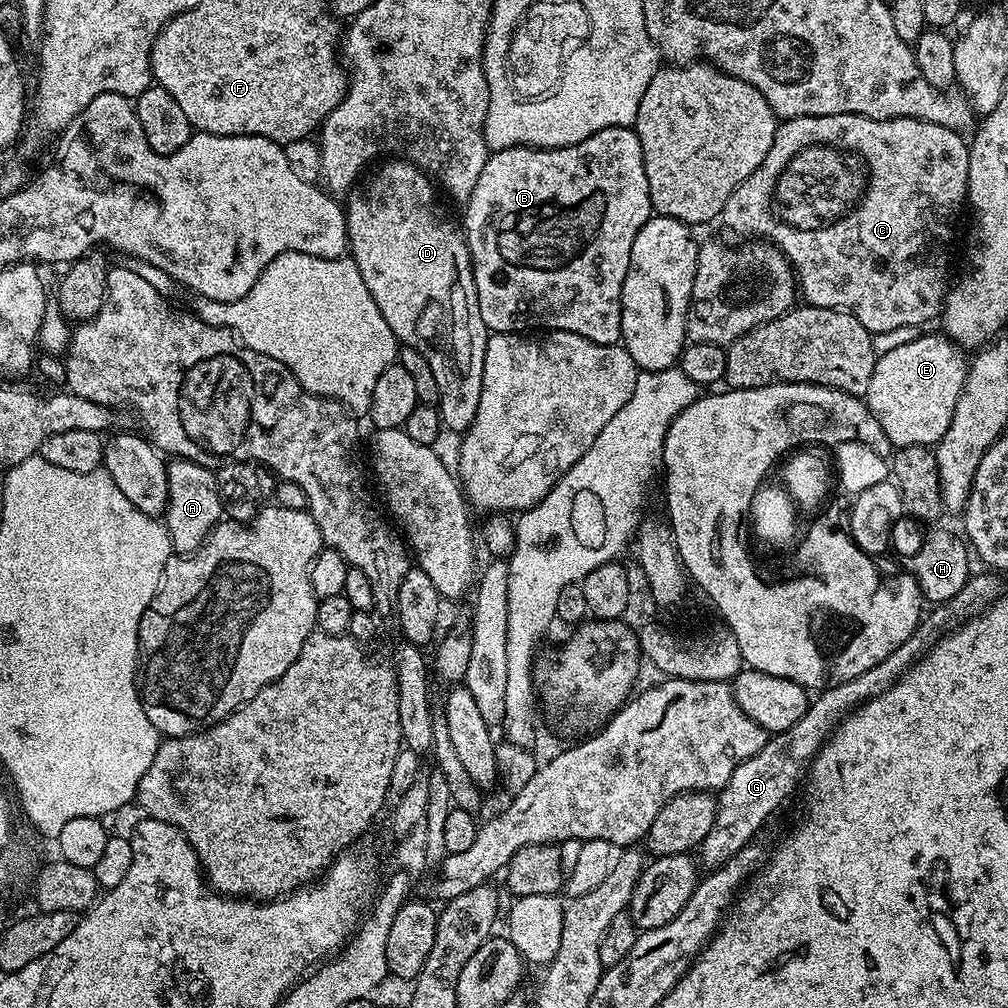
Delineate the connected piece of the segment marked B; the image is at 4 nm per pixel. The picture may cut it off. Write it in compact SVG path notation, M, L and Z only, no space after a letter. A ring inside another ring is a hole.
M631 127L598 130L598 134L586 138L580 144L571 144L565 148L522 147L492 152L486 166L482 166L482 174L478 174L478 182L474 182L474 190L463 208L462 231L467 239L468 253L472 259L478 310L489 333L524 334L529 330L551 330L573 332L590 342L599 344L614 344L620 340L620 295L626 270L630 266L630 250L634 246L634 238L638 230L642 230L642 226L654 212L646 186L642 142Z

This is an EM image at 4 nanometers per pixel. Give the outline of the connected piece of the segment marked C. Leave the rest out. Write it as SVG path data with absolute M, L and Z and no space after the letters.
M834 114L833 116L799 116L793 120L784 120L776 129L776 137L770 146L770 154L766 154L766 158L762 162L762 166L758 166L758 170L754 170L754 174L750 174L750 178L743 180L736 187L734 194L730 194L730 198L726 202L722 213L722 220L725 220L734 231L740 236L765 236L769 240L769 245L775 246L779 251L783 252L785 259L792 267L792 271L798 281L798 292L802 297L805 305L814 308L838 308L858 318L858 322L862 322L862 326L866 326L868 332L881 332L882 330L894 330L897 326L924 326L927 320L935 321L942 311L944 297L950 287L950 280L944 275L948 272L948 248L944 245L944 239L952 232L952 223L956 220L956 215L960 212L959 200L962 200L962 185L966 180L966 169L968 167L968 150L969 145L965 137L961 133L956 132L953 128L946 126L938 126L934 122L926 122L918 118L894 118L893 120L871 120L869 116L855 116L854 114Z

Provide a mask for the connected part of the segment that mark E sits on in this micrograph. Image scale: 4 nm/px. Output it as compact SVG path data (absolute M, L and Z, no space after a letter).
M921 334L906 346L897 346L890 354L876 357L874 374L866 393L868 409L878 418L882 430L896 448L915 444L935 446L946 434L954 418L958 398L968 379L969 361L965 353L943 335Z

